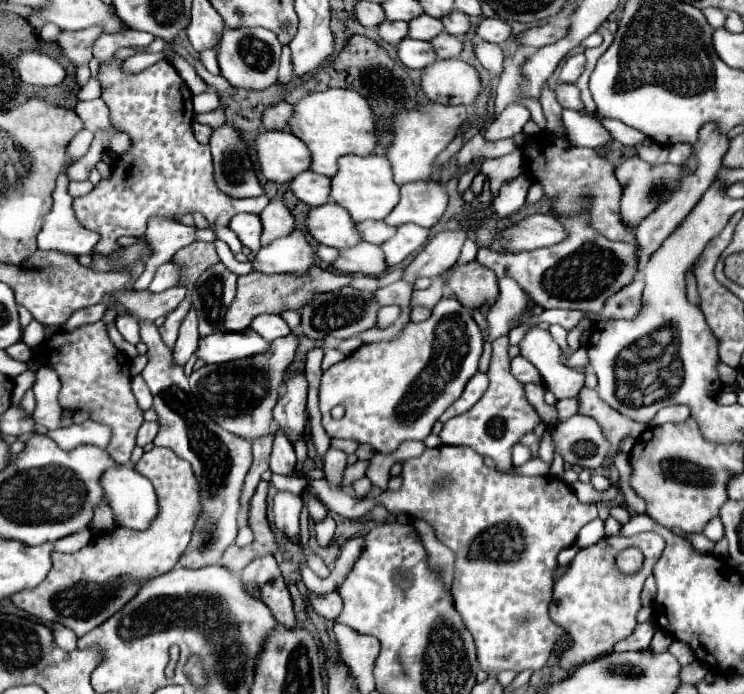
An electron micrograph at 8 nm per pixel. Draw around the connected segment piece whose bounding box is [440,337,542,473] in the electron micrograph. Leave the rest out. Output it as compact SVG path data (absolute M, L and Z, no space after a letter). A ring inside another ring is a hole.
M500 337L492 341L492 361L488 367L488 379L490 385L486 393L480 397L476 405L470 407L470 411L456 415L444 423L444 429L440 431L440 439L446 445L468 445L476 453L484 457L492 457L498 465L500 471L510 471L512 469L512 459L510 451L512 445L518 443L520 437L526 433L532 433L538 423L542 423L538 411L530 405L530 401L524 395L524 385L514 379L510 373L510 357L508 357L508 337Z

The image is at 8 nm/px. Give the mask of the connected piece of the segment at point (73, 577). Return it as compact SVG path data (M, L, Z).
M154 447L144 453L134 469L144 469L144 477L152 481L158 495L160 513L152 527L148 531L116 527L92 537L92 541L78 553L54 553L54 565L40 585L12 595L16 607L38 619L62 623L82 637L110 619L112 613L120 611L120 607L124 607L148 579L164 575L178 565L200 515L200 485L196 483L196 475L190 463L166 447Z

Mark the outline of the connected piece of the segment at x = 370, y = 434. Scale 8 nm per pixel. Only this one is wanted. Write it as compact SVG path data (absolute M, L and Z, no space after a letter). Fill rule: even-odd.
M452 293L442 295L428 321L408 323L396 339L364 345L346 361L340 361L324 371L320 383L320 413L326 433L332 439L356 439L358 443L370 443L378 453L392 453L402 441L408 439L424 441L438 417L462 395L468 379L478 373L482 345L484 339L472 319L472 311L462 307ZM336 405L346 409L342 419L332 419L330 415Z

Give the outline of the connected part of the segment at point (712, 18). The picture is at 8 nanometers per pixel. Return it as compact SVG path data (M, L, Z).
M708 7L708 9L704 9L704 15L706 15L706 19L708 19L708 23L716 29L716 27L722 27L724 25L724 11L720 11L720 9L716 9L716 7Z

